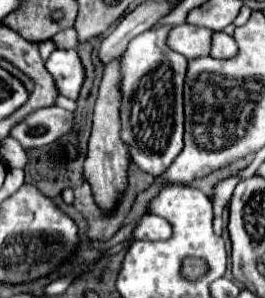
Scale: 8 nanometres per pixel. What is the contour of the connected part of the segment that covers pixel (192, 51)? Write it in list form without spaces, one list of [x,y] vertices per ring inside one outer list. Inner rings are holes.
[[[185,23],[169,31],[167,45],[169,49],[173,49],[175,53],[181,53],[187,59],[197,59],[197,57],[209,55],[211,35],[213,33],[209,29],[201,29]]]

